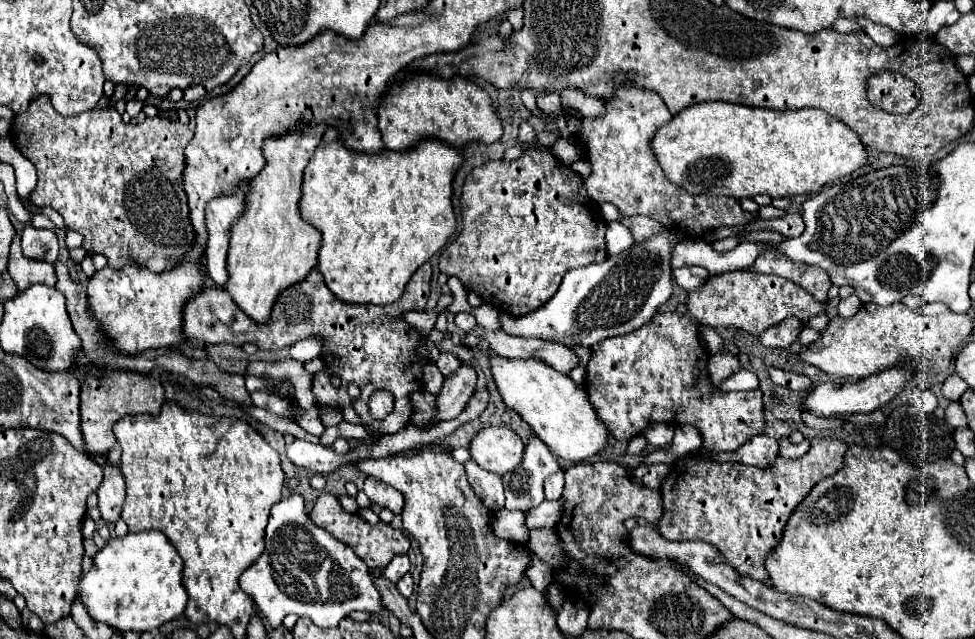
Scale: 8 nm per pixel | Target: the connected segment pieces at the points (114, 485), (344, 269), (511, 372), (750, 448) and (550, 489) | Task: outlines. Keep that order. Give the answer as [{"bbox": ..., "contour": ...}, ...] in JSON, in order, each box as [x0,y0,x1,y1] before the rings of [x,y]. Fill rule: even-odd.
[{"bbox":[91,454,125,522],"contour":[[[91,454],[91,460],[95,460],[103,468],[103,482],[97,490],[99,496],[99,510],[101,518],[109,522],[117,522],[121,518],[121,508],[125,502],[125,480],[121,470],[107,460],[105,454]]]},{"bbox":[299,138,465,304],"contour":[[[437,138],[419,140],[419,144],[415,144],[413,150],[407,150],[407,152],[395,152],[395,150],[385,148],[383,152],[377,152],[377,154],[365,154],[365,152],[355,152],[355,150],[347,148],[343,144],[343,140],[333,140],[333,142],[317,146],[313,158],[307,164],[305,176],[303,176],[303,202],[299,206],[303,208],[303,216],[323,232],[323,242],[321,242],[321,250],[319,250],[319,270],[325,278],[327,288],[339,300],[349,302],[349,304],[391,304],[403,294],[403,288],[409,282],[409,278],[413,276],[413,272],[421,264],[425,264],[431,256],[435,256],[449,242],[449,238],[455,234],[457,218],[455,218],[451,196],[453,196],[455,172],[459,170],[463,160],[465,160],[465,152],[461,148],[447,146],[443,140],[437,140]]]},{"bbox":[481,344,609,462],"contour":[[[481,344],[491,354],[491,370],[503,402],[517,410],[533,432],[549,446],[553,456],[569,462],[583,462],[601,454],[609,446],[609,430],[599,422],[597,412],[587,400],[587,392],[579,390],[569,376],[553,370],[539,360],[509,360],[493,354],[489,344]]]},{"bbox":[729,434,779,466],"contour":[[[761,434],[757,438],[751,438],[739,450],[731,452],[729,460],[739,460],[739,462],[755,464],[755,466],[767,466],[767,464],[773,464],[773,460],[777,456],[777,450],[779,450],[777,440]]]},{"bbox":[545,472,563,500],"contour":[[[555,472],[553,476],[547,478],[545,482],[545,498],[547,500],[559,500],[563,492],[563,472]]]}]

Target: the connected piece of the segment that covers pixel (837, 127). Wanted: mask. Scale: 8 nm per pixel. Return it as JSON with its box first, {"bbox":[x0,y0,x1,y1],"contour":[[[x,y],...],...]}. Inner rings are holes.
{"bbox":[653,102,867,200],"contour":[[[703,102],[679,112],[655,134],[653,150],[667,178],[685,188],[689,194],[733,196],[737,200],[745,196],[753,198],[757,194],[767,194],[771,198],[817,194],[825,184],[835,182],[867,164],[867,150],[859,136],[847,128],[843,120],[833,118],[823,110],[801,108],[793,112],[775,112],[727,102]]]}

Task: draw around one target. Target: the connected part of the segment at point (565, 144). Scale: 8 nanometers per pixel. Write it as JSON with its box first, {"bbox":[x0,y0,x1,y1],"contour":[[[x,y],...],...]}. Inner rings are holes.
{"bbox":[553,138,579,164],"contour":[[[561,138],[561,140],[553,146],[553,152],[555,152],[555,156],[557,156],[557,158],[561,158],[565,164],[569,164],[569,162],[573,162],[573,160],[577,160],[577,158],[579,158],[579,156],[575,154],[573,144],[571,144],[569,140],[565,140],[565,138]]]}

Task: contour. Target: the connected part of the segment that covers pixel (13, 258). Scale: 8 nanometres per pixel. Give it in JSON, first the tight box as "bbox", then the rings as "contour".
{"bbox":[7,236,57,290],"contour":[[[21,236],[13,238],[7,272],[15,280],[15,284],[19,286],[19,290],[27,290],[33,284],[55,286],[55,282],[57,282],[55,266],[53,264],[39,262],[39,260],[27,260],[21,254]]]}

